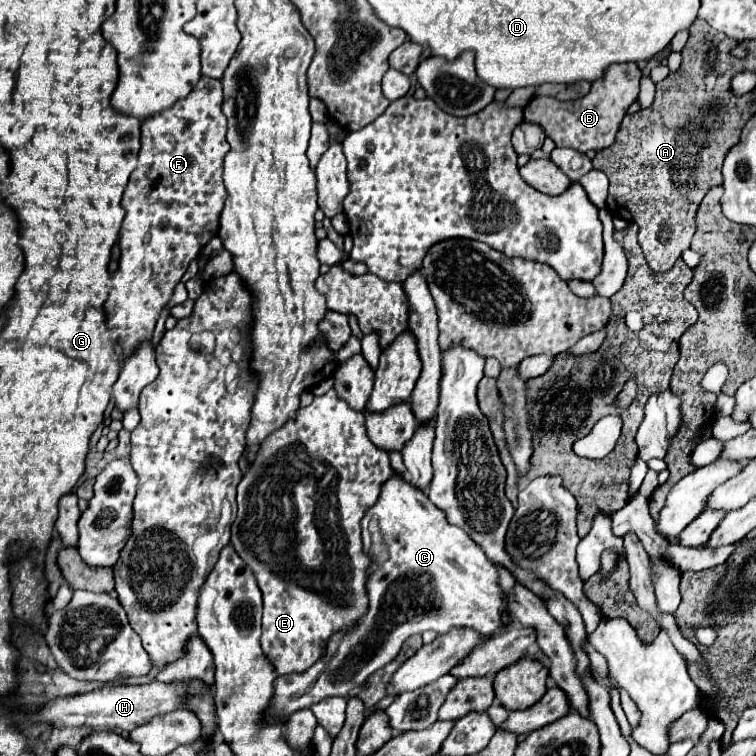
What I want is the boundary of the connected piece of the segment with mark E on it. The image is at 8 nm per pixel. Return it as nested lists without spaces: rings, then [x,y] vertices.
[[[328,390],[324,396],[314,398],[314,402],[306,408],[300,408],[296,414],[296,420],[290,420],[284,428],[276,430],[272,436],[266,438],[266,442],[260,446],[260,452],[256,460],[246,468],[246,474],[242,476],[238,484],[238,518],[232,524],[232,546],[238,552],[238,556],[254,570],[258,586],[264,594],[264,618],[262,618],[262,648],[266,656],[272,660],[274,668],[278,674],[302,674],[306,672],[312,664],[316,664],[326,650],[326,644],[332,634],[338,632],[350,632],[360,618],[368,612],[368,566],[370,566],[370,556],[364,554],[362,548],[362,536],[360,536],[360,520],[364,518],[364,512],[376,504],[380,496],[382,484],[392,478],[392,468],[390,468],[390,456],[376,448],[368,434],[366,434],[366,424],[364,424],[364,414],[358,410],[352,410],[338,394],[336,390]]]

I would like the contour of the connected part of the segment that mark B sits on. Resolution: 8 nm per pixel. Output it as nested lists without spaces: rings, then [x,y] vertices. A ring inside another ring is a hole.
[[[624,62],[624,64],[612,64],[604,72],[602,78],[592,82],[592,88],[586,96],[572,100],[572,102],[560,102],[550,96],[536,96],[524,106],[524,120],[538,124],[544,128],[544,134],[554,140],[556,146],[574,148],[578,152],[588,150],[604,150],[614,144],[616,132],[620,128],[620,122],[624,114],[628,112],[630,104],[638,98],[638,84],[640,84],[642,72],[636,66],[636,62]]]

